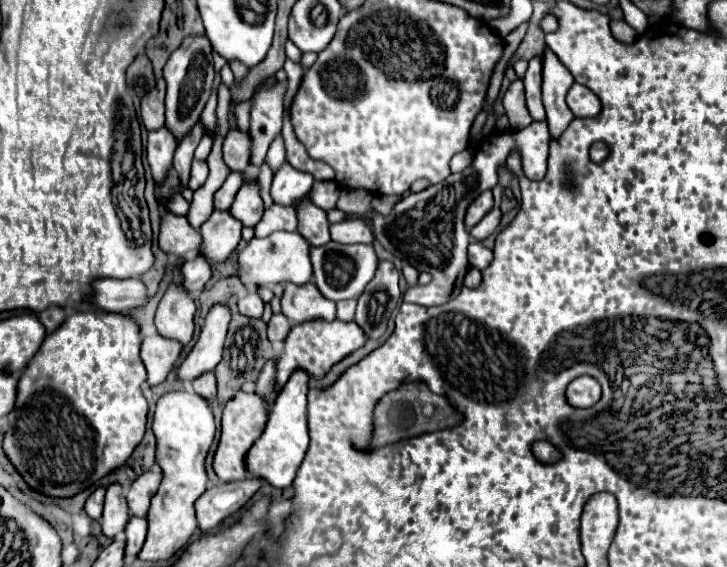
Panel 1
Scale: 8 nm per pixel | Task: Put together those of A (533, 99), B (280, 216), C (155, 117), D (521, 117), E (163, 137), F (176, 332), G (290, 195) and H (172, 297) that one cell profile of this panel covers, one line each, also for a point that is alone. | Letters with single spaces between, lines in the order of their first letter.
A
B
C
D
E
F H
G

